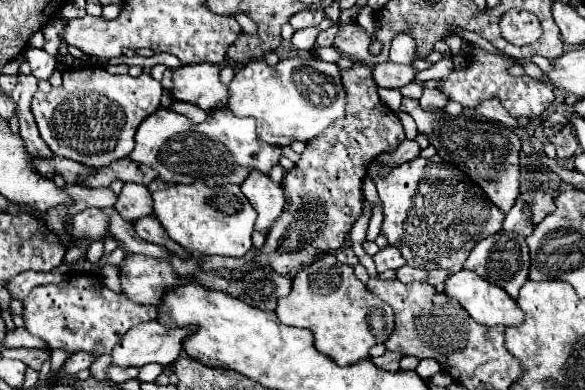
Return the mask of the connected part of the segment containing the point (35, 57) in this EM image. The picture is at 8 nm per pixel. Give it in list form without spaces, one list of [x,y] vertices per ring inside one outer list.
[[[30,47],[26,51],[26,61],[30,63],[32,75],[36,79],[50,79],[50,75],[54,73],[54,67],[56,67],[56,59],[54,57],[50,57],[42,49],[34,49],[34,47]]]

